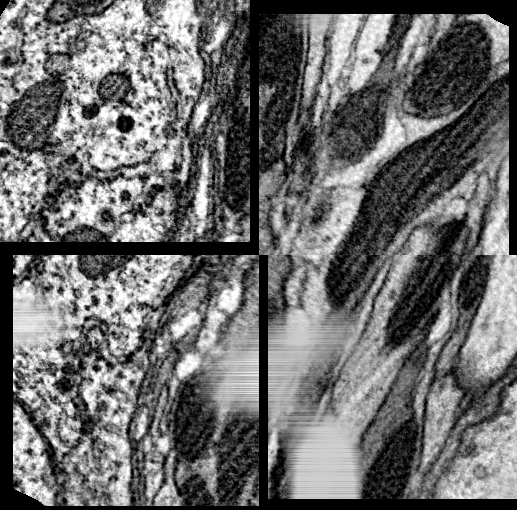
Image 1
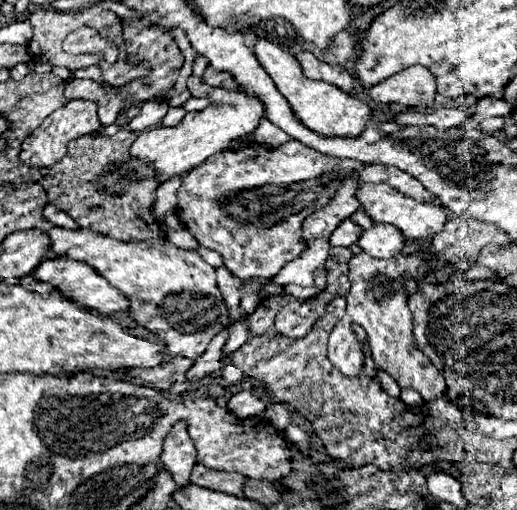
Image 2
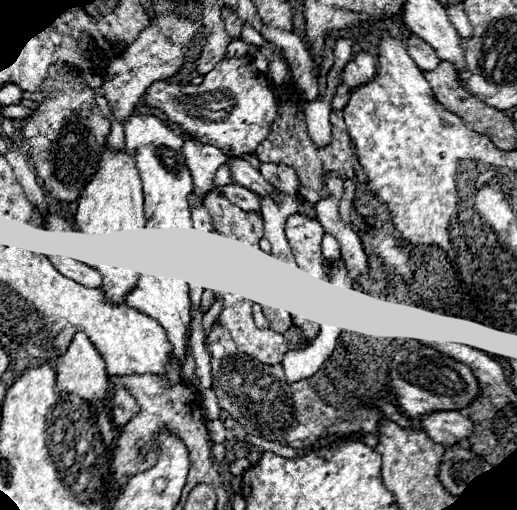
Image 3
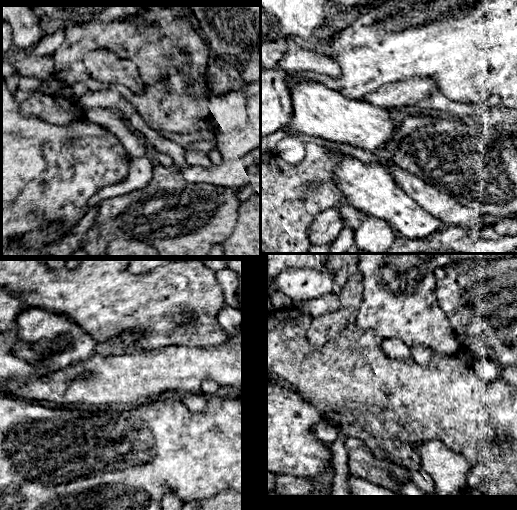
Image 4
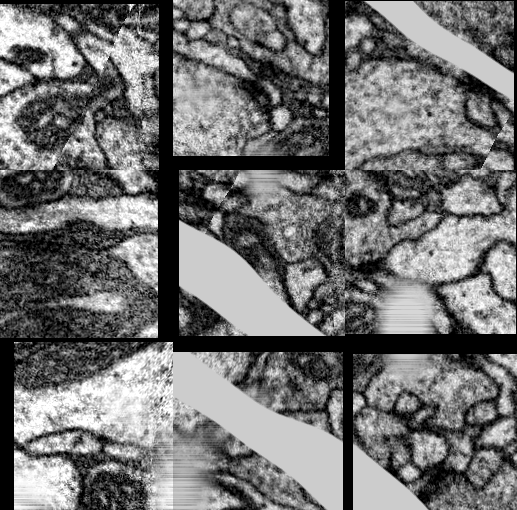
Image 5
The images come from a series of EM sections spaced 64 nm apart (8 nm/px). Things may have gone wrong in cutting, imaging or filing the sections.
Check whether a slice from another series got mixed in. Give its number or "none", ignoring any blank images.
1

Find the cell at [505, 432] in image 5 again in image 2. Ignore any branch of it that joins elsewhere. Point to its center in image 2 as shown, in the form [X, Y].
[347, 236]

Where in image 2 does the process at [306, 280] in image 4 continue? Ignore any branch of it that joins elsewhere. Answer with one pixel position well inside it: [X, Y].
[300, 272]

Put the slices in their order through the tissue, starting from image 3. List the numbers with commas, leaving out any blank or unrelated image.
3, 5, 4, 2

